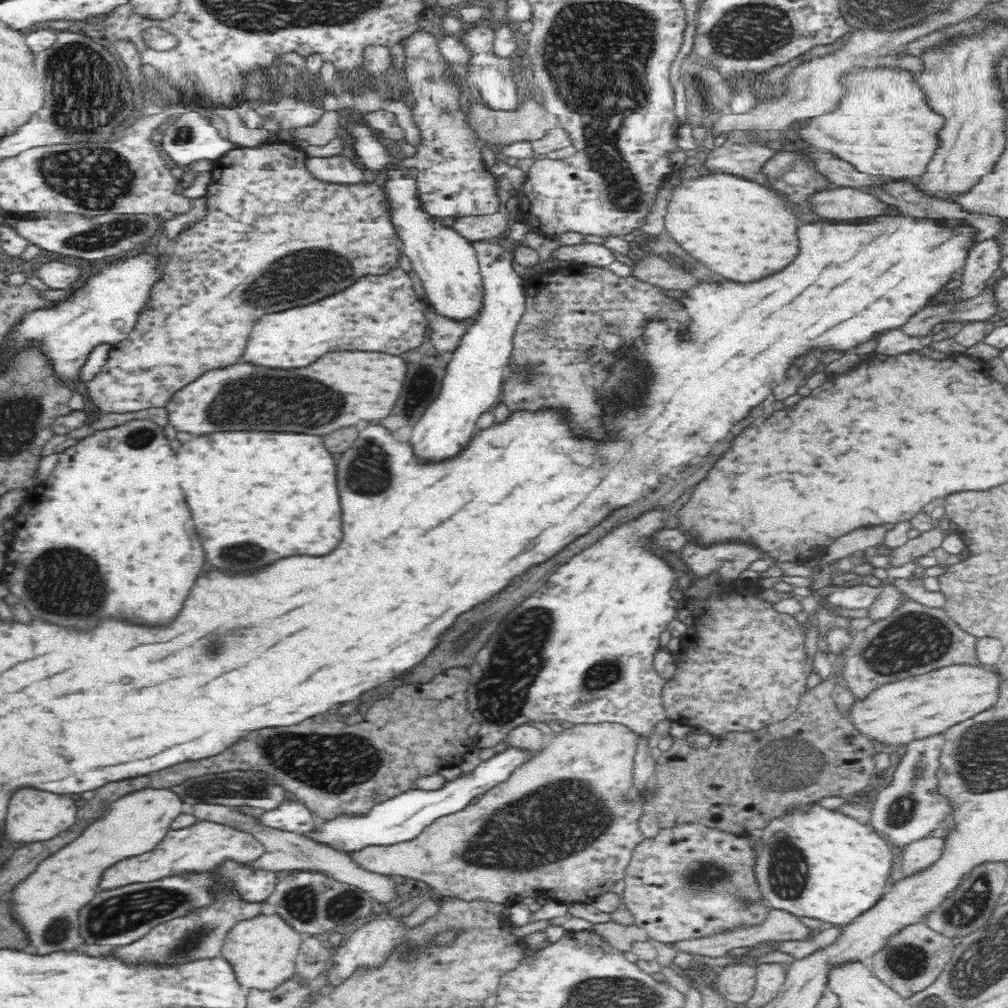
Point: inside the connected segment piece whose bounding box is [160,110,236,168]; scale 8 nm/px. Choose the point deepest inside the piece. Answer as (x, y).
(192, 137)

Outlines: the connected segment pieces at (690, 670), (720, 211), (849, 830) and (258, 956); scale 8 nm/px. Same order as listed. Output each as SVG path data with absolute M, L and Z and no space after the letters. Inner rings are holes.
M736 592L710 596L708 600L684 597L677 619L689 630L681 637L684 653L677 660L684 658L686 666L680 668L677 664L676 674L665 681L662 691L670 719L721 735L759 731L784 720L797 709L807 677L814 671L813 659L805 652L804 633L792 615L772 609L770 603L760 602L752 594L743 596ZM716 628L722 628L720 634Z
M696 174L692 177L687 177L682 180L681 183L676 186L671 192L669 201L667 204L667 210L664 218L664 224L667 233L680 245L684 250L690 250L700 262L708 264L708 270L714 270L716 274L722 274L734 282L756 282L764 276L770 276L770 274L776 274L780 272L782 268L786 268L796 256L798 256L798 238L796 238L796 216L786 210L784 202L780 200L780 196L756 182L750 182L750 180L742 180L738 176L730 176L730 174Z
M820 805L810 808L808 812L792 810L781 818L774 818L759 834L763 839L754 848L754 869L761 897L771 909L785 910L797 917L816 918L842 928L874 907L892 882L894 854L886 840L878 836L880 833L874 827L860 824L850 816L820 808Z
M278 914L258 916L254 920L244 920L232 927L222 946L222 958L232 965L236 981L248 991L271 991L294 976L296 955L303 936L284 922Z

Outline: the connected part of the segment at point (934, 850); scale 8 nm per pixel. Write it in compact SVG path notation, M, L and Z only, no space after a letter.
M924 837L910 842L902 848L902 874L909 877L935 863L942 854L945 841L943 837Z

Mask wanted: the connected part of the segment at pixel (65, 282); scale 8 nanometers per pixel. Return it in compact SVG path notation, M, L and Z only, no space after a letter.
M58 260L58 262L45 261L46 264L38 266L38 279L53 290L69 291L72 284L80 278L80 268L78 266L70 266L74 262L65 262Z

